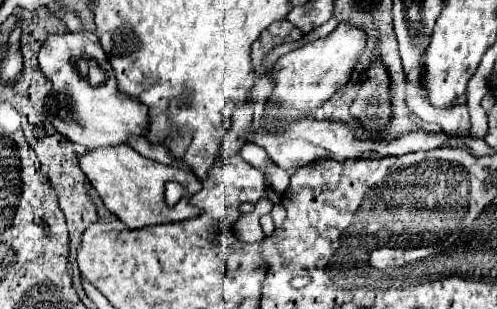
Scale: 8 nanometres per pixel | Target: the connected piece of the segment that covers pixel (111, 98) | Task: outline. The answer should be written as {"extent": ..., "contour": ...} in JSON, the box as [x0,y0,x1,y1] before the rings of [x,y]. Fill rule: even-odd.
{"extent":[39,31,145,147],"contour":[[[77,31],[77,33],[53,33],[45,39],[39,51],[39,65],[45,77],[53,83],[53,99],[65,101],[69,107],[67,117],[59,117],[57,113],[51,117],[53,127],[73,143],[85,147],[101,147],[101,145],[121,145],[129,135],[145,133],[145,107],[137,105],[137,101],[129,97],[121,97],[117,93],[117,81],[113,77],[113,69],[103,55],[97,33]],[[93,61],[103,69],[105,79],[99,85],[91,85],[85,75],[81,75],[77,63]]]}

